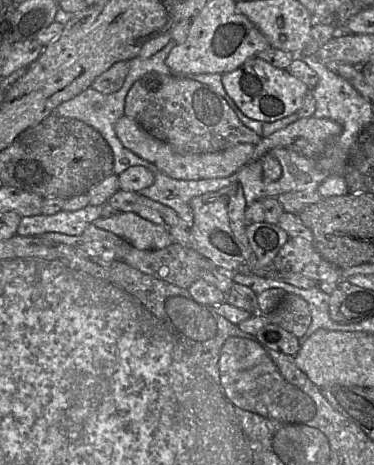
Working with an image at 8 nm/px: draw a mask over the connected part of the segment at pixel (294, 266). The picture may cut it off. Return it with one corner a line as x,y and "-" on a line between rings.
301,237
289,238
276,255
273,268
301,274
317,283
342,279
342,269
323,258
312,242

